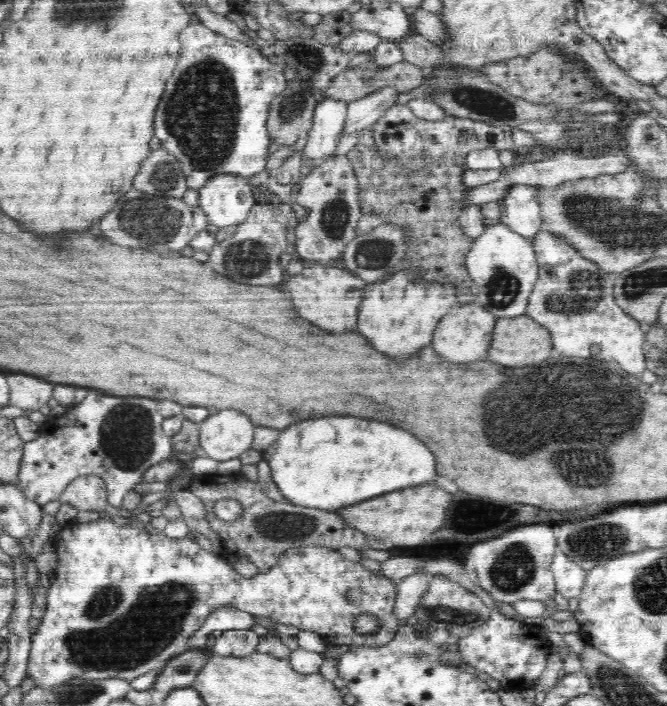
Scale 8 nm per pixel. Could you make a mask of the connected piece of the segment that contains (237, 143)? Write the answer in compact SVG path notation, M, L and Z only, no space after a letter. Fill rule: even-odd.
M192 19L180 32L179 41L182 50L178 66L168 80L166 92L156 110L154 136L162 143L161 147L181 163L188 188L200 190L218 174L234 174L251 183L256 182L256 176L266 170L266 154L271 144L267 128L270 106L287 86L282 66L264 58L254 47L210 30L200 20Z

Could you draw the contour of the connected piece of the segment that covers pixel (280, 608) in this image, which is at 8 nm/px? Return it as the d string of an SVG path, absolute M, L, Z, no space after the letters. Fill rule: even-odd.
M99 518L96 521L89 523L81 522L76 523L72 528L61 528L58 536L53 540L55 545L55 551L57 554L57 567L51 575L50 588L48 588L48 594L46 596L46 612L44 612L43 618L40 620L39 626L33 630L32 644L30 650L29 661L27 664L27 674L34 680L35 686L41 686L41 688L56 688L56 686L62 686L62 684L68 683L74 678L84 678L92 680L104 680L107 678L121 678L130 682L134 678L138 678L150 670L160 668L162 662L166 663L173 657L179 655L182 651L186 650L187 640L192 637L200 627L203 626L206 618L214 610L220 610L220 608L236 608L252 614L257 617L266 617L274 623L280 623L284 625L292 625L299 628L300 631L312 631L319 634L323 638L325 643L331 647L338 647L346 645L352 646L366 646L372 648L372 646L384 646L388 642L392 641L393 636L397 633L398 627L402 624L400 621L394 619L394 606L396 604L396 588L397 582L393 579L388 579L386 576L374 575L372 571L364 568L361 563L354 562L346 559L339 551L335 549L329 549L326 547L317 546L301 546L293 549L288 549L280 558L276 564L268 570L260 571L256 576L251 579L242 578L238 572L228 565L218 554L210 553L196 541L189 539L187 536L184 538L168 538L163 534L152 535L146 533L146 531L138 529L135 524L118 526L112 521L111 518ZM352 590L358 590L363 595L362 602L360 604L352 604L348 600L348 592ZM361 614L368 614L376 617L380 621L380 629L372 633L359 634L354 629L354 622Z

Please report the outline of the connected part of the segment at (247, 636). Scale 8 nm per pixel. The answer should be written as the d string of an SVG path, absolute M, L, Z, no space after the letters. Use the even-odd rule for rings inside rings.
M232 629L222 632L208 648L209 653L222 657L244 657L256 652L261 636L252 629Z

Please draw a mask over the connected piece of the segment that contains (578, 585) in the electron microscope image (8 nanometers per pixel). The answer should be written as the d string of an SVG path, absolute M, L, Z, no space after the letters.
M558 549L552 559L550 570L558 594L567 600L580 596L587 578L587 573L581 566Z

